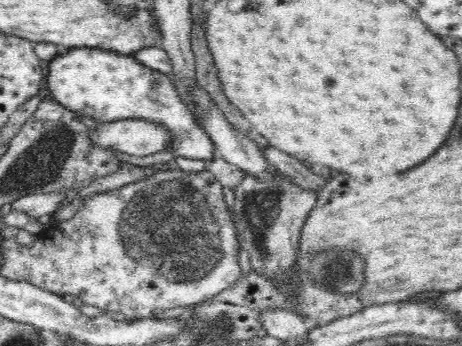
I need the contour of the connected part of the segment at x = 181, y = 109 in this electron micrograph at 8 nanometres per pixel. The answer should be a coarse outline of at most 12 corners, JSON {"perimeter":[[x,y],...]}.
{"perimeter":[[69,49],[53,100],[100,123],[165,125],[167,151],[206,162],[211,137],[171,74],[131,55]]}

